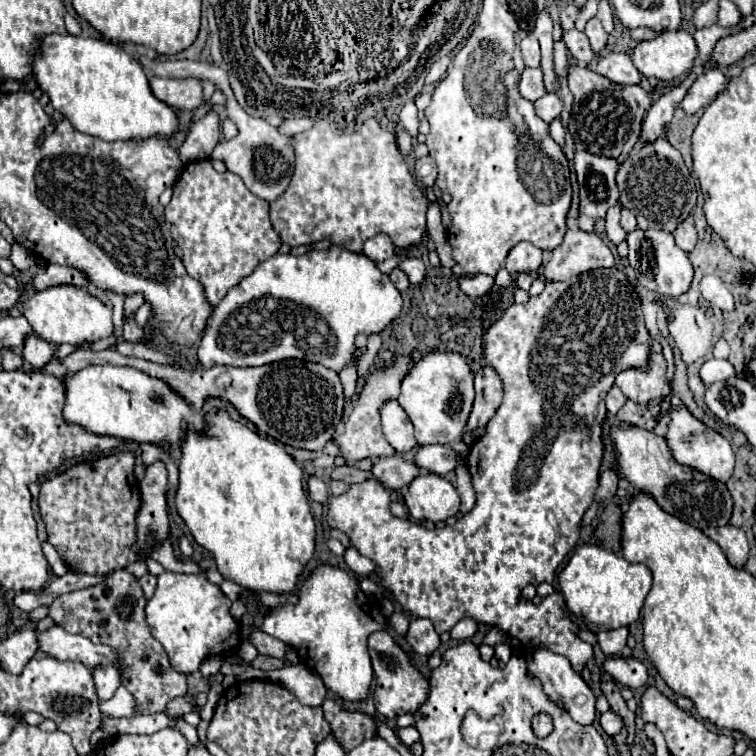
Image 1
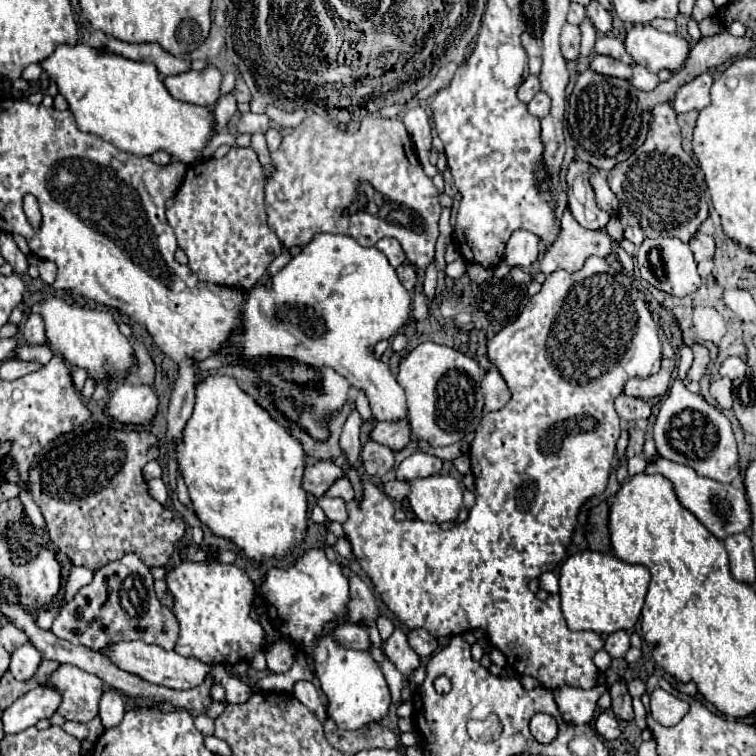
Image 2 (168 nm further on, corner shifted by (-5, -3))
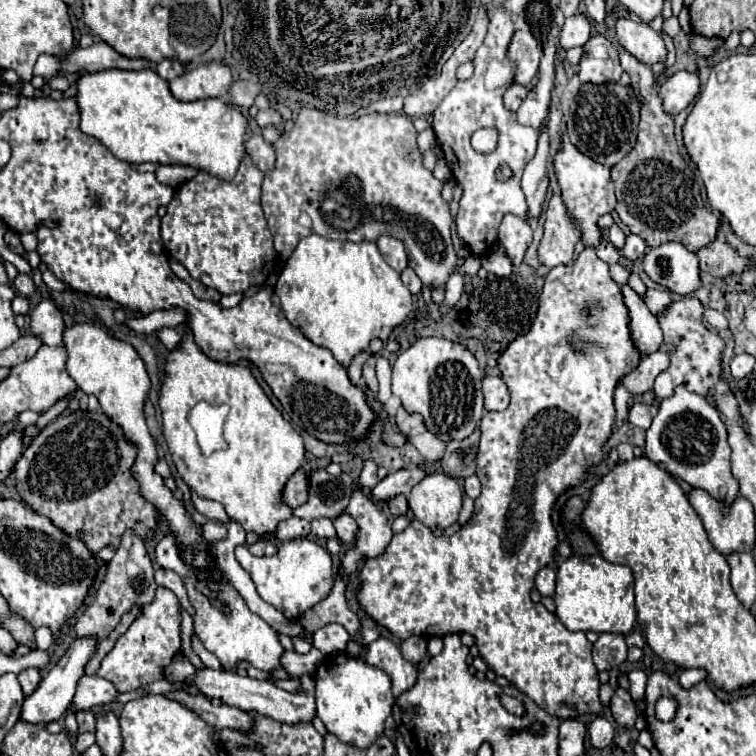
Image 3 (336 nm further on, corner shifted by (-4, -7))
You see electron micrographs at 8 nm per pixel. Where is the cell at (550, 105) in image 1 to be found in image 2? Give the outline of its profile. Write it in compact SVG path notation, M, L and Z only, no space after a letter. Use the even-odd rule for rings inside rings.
M539 91L539 93L537 93L537 95L527 103L529 113L535 115L535 117L539 117L539 119L543 119L543 117L549 113L549 107L551 107L549 97L547 97L543 91Z

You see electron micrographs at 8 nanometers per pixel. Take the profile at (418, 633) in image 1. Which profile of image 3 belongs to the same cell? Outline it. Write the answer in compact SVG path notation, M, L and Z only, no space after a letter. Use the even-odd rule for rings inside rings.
M408 637L408 639L400 645L400 649L402 649L402 655L404 655L408 661L412 661L414 665L418 665L418 663L426 657L426 653L428 653L428 643L426 643L424 637Z

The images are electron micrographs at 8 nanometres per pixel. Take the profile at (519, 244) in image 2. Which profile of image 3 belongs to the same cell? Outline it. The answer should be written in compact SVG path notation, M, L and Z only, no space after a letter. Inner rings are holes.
M506 215L500 225L500 243L506 251L506 257L518 267L524 261L526 249L532 243L532 229L526 221L514 215Z

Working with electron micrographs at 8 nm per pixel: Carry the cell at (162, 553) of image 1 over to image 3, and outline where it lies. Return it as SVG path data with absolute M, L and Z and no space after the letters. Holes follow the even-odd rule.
M102 411L60 415L34 437L16 463L16 489L36 513L48 517L68 537L82 537L94 555L104 547L116 549L124 531L136 531L148 543L158 529L158 509L140 495L130 471L136 453L122 427Z

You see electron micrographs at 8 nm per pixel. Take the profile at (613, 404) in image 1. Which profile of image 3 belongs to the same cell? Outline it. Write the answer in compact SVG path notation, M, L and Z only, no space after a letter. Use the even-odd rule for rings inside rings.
M634 403L628 409L628 421L640 429L648 429L652 425L652 417L654 417L656 409L652 405L646 403Z

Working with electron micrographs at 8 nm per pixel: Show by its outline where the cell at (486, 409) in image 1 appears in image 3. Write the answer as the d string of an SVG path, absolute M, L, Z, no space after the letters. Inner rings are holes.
M496 375L484 377L482 391L484 391L484 407L488 411L504 411L508 407L510 395L502 377L496 377Z

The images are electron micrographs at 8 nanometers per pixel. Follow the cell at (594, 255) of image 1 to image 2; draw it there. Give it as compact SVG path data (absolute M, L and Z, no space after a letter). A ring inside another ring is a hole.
M569 209L559 221L559 235L541 259L541 271L551 275L557 269L579 271L587 257L605 257L613 249L611 237L605 231L591 231L581 227Z

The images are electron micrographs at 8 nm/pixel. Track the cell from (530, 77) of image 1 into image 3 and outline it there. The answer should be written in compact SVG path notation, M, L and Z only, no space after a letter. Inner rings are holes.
M514 83L512 87L508 87L508 91L506 91L506 95L504 95L504 105L506 105L510 111L518 111L518 107L520 107L520 103L526 99L526 95L528 95L528 87Z

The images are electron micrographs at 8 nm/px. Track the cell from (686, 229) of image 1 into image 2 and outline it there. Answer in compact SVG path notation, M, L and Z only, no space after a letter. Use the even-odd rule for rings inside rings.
M697 231L697 235L689 241L689 247L691 247L693 255L695 255L695 261L703 261L703 259L713 259L715 257L713 235L707 235L703 231Z

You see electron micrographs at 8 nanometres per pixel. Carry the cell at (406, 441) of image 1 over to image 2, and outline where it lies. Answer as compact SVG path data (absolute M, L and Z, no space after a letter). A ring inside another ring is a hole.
M317 233L311 239L311 243L307 243L301 249L301 253L295 255L271 279L271 283L273 283L271 289L261 285L249 291L249 299L243 305L245 327L241 333L235 333L231 337L233 345L221 349L217 355L209 359L195 361L195 365L201 371L213 371L225 363L235 363L241 359L251 367L259 367L267 357L287 357L315 367L333 367L337 373L345 375L351 385L365 391L375 419L379 421L405 419L407 417L405 393L401 385L395 381L391 367L369 355L369 349L379 339L395 335L407 323L411 311L411 297L407 289L401 285L387 257L377 247L361 247L353 237Z

